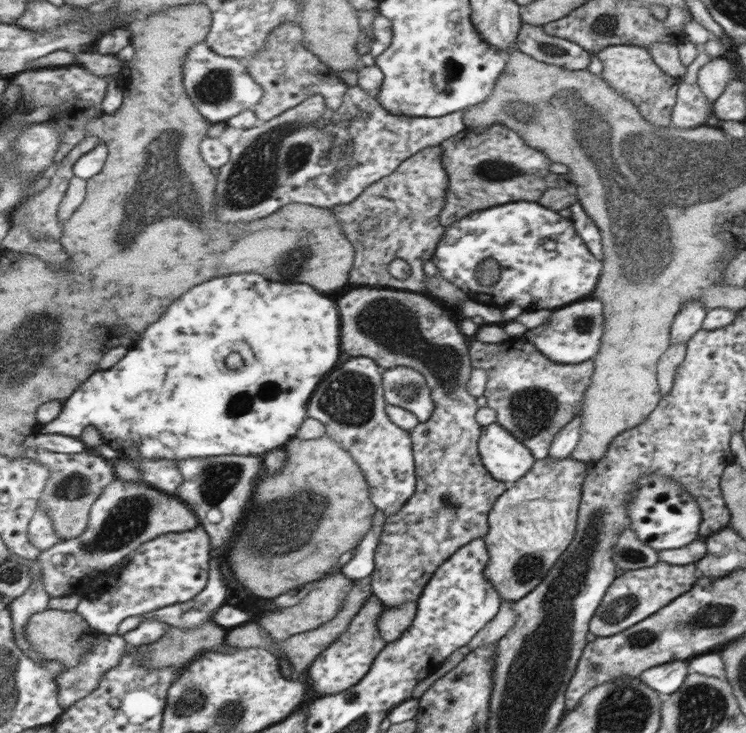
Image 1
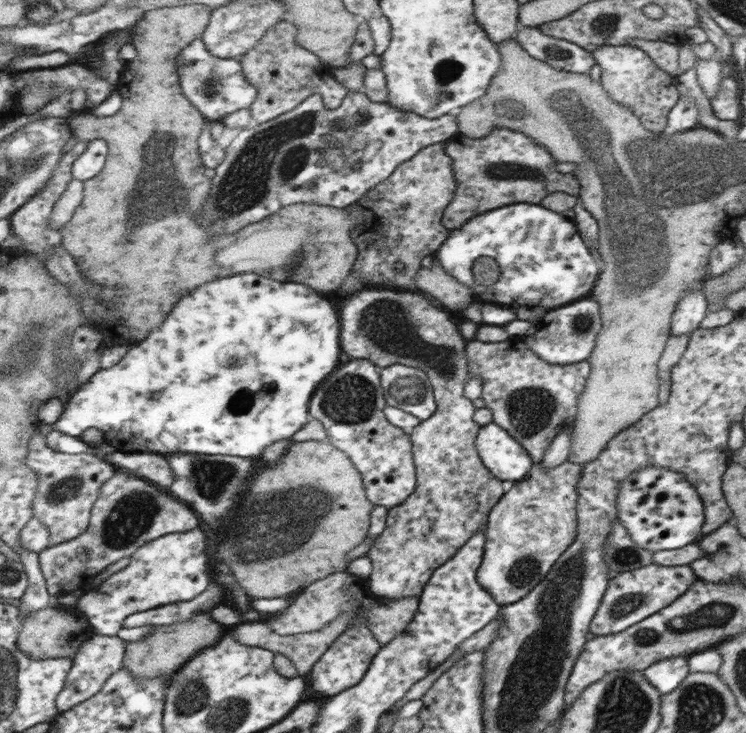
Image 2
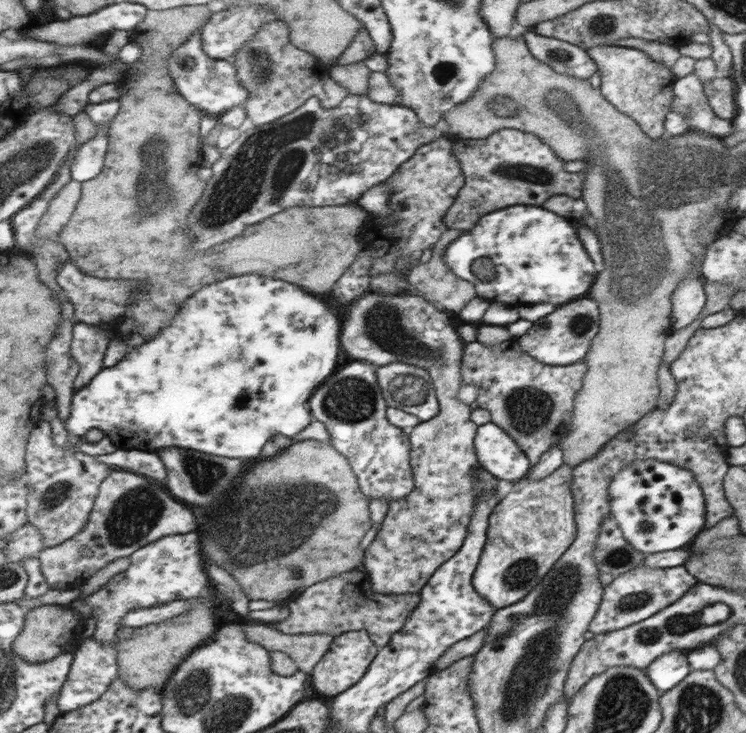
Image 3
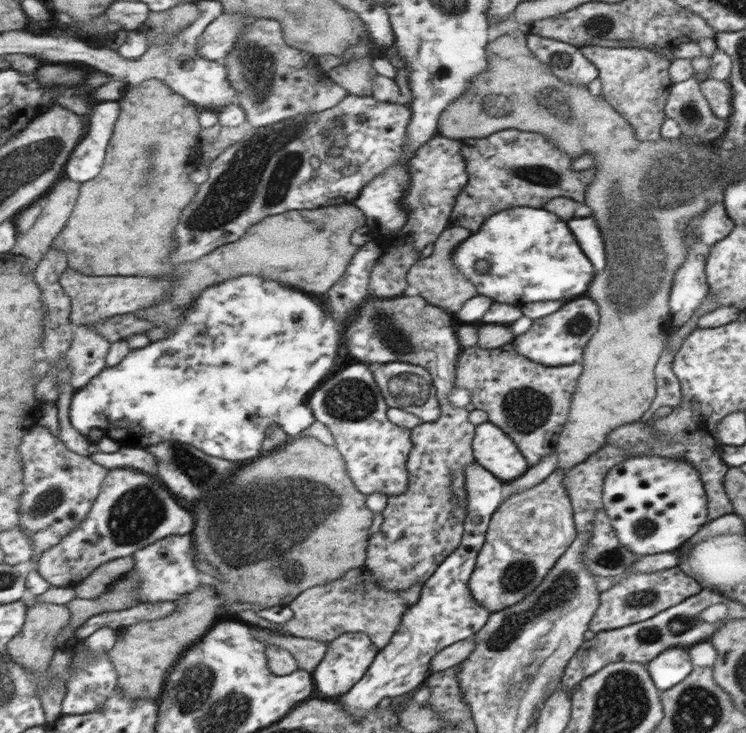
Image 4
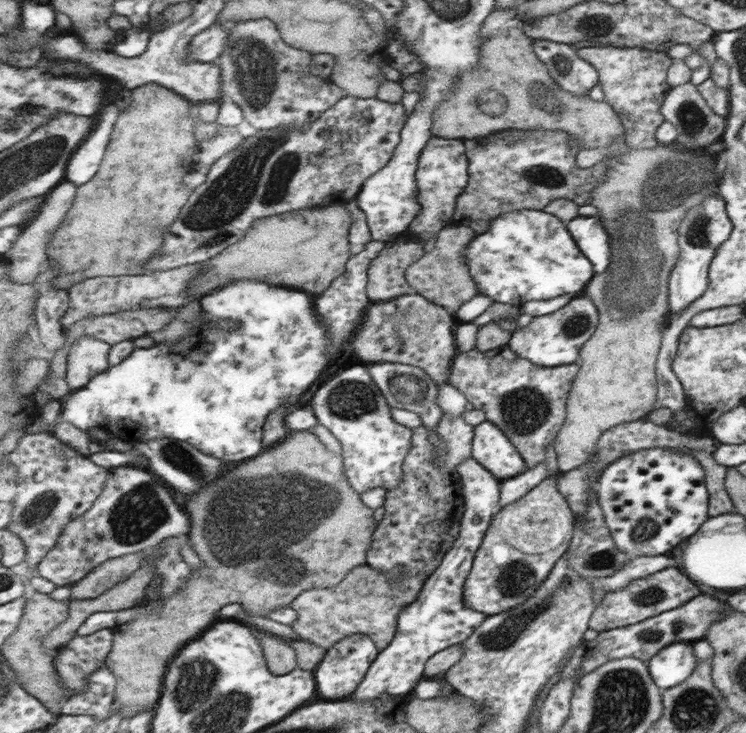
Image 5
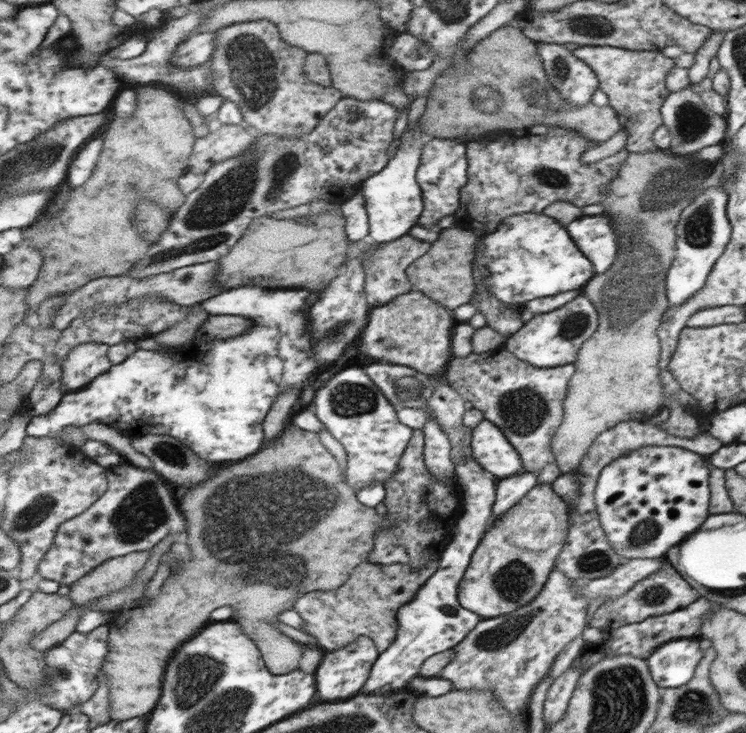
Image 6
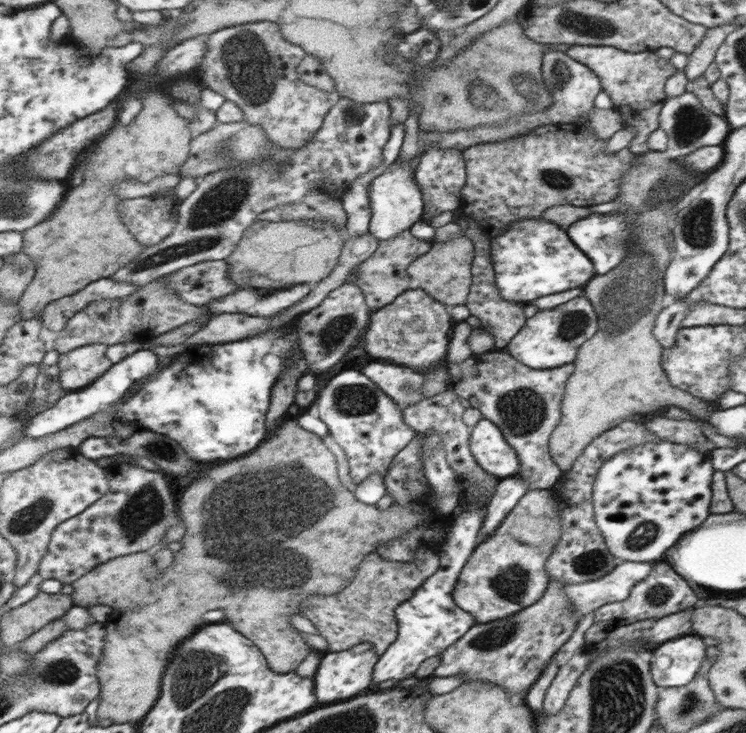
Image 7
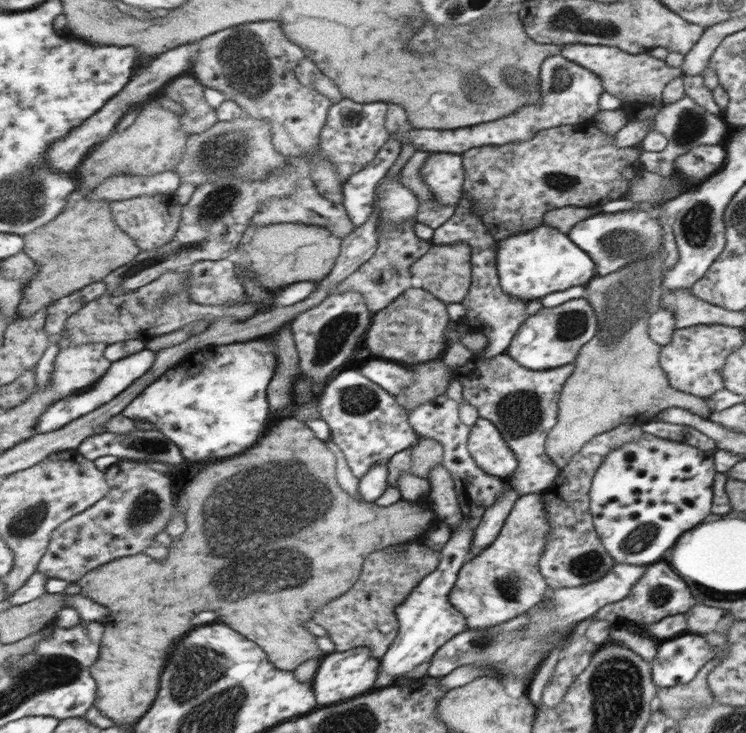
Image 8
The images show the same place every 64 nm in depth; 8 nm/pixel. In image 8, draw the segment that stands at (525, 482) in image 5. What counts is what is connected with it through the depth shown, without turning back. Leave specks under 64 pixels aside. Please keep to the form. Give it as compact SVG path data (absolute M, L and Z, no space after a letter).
M504 484L505 494L501 496L480 518L480 524L474 530L472 544L472 558L490 546L498 533L501 531L509 512L513 509L514 503L518 500L517 490L512 489L510 484Z

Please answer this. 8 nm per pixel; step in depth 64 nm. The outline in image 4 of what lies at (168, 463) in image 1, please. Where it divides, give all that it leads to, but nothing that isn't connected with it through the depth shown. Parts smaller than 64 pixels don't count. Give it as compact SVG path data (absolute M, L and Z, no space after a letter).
M113 448L110 453L97 452L91 454L91 457L102 466L107 466L113 469L136 469L142 470L144 474L158 474L158 462L154 460L152 454L140 450L140 448L124 448L118 450Z

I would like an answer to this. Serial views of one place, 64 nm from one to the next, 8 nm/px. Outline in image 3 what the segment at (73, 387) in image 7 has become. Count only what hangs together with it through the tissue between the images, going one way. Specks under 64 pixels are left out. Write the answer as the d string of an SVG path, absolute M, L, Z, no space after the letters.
M80 323L75 327L72 356L78 362L79 375L75 380L76 391L88 386L107 366L105 360L110 349L111 339L105 327Z

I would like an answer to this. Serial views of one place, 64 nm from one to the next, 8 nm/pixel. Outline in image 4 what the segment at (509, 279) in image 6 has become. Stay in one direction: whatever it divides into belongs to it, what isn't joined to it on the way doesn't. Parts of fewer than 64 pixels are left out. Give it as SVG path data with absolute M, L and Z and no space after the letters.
M522 206L490 216L478 233L455 248L452 262L474 283L478 295L518 306L584 296L596 276L567 221L542 207Z

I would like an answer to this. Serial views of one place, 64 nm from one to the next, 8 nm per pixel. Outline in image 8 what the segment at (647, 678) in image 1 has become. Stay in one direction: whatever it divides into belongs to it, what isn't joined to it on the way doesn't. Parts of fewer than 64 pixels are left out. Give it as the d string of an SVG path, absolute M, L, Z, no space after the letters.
M698 633L661 642L657 656L652 660L654 683L670 688L691 682L719 649Z

